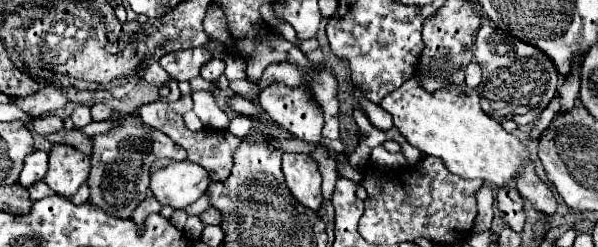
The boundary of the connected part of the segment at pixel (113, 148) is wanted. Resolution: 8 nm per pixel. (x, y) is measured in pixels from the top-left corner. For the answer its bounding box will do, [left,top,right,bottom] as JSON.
[89,104,187,218]

